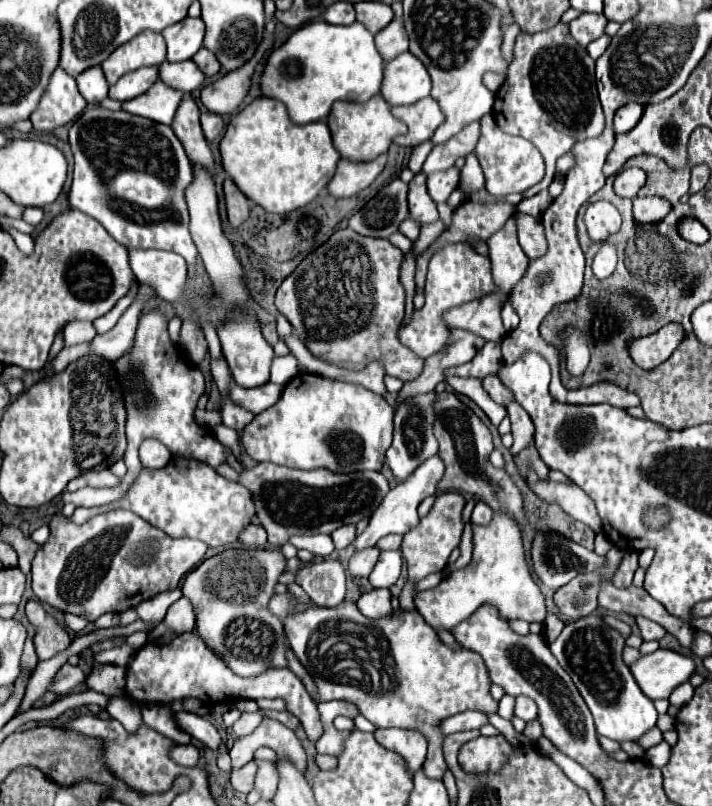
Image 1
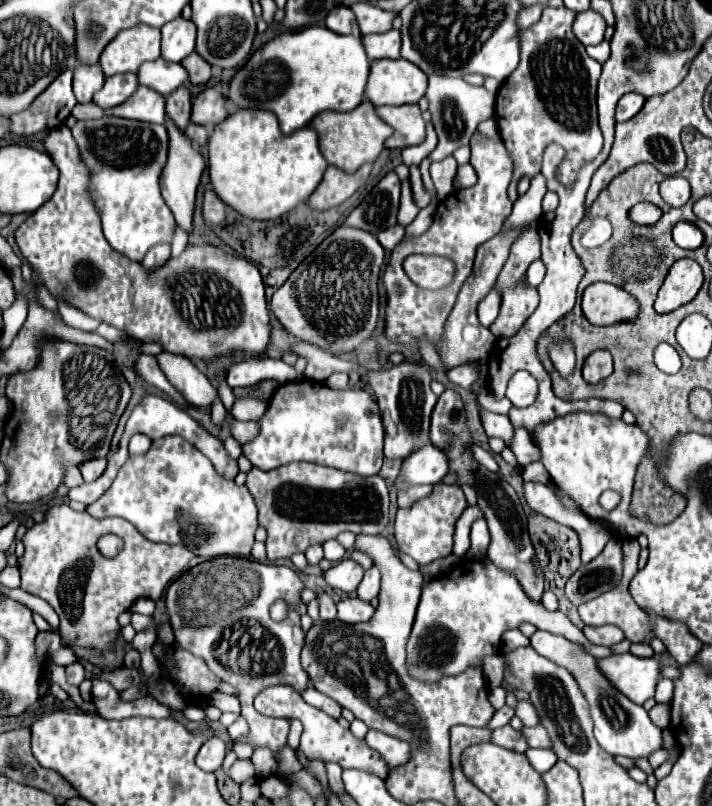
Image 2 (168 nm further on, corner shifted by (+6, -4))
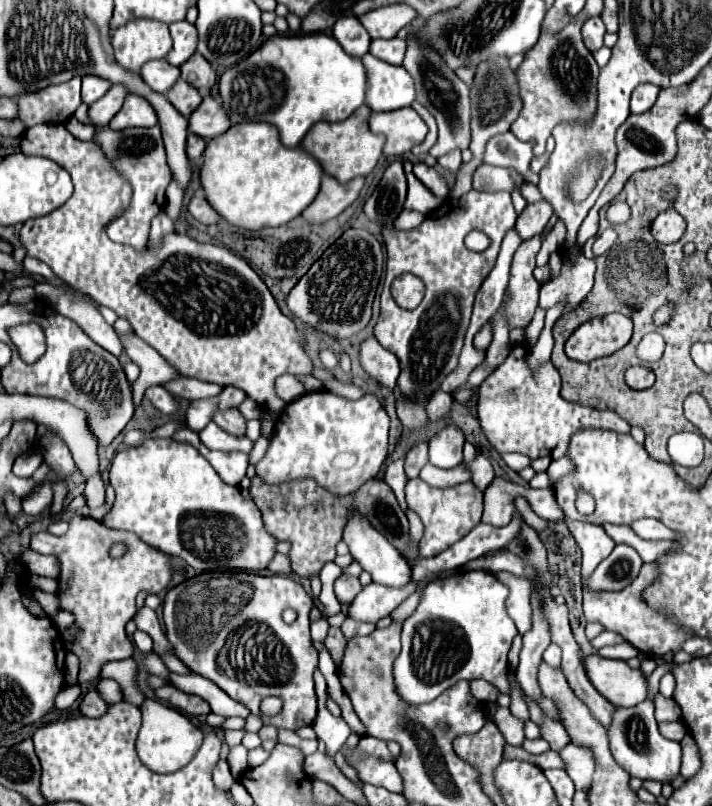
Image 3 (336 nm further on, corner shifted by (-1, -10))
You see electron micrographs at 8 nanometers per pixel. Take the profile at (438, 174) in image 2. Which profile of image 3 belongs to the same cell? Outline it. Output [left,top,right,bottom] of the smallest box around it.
[437,150,461,170]

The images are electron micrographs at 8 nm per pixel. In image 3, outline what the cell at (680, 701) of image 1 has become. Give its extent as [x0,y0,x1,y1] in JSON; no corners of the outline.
[659,672,675,698]

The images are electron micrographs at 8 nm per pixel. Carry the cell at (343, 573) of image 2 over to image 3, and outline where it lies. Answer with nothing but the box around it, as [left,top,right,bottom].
[335,574,361,604]

